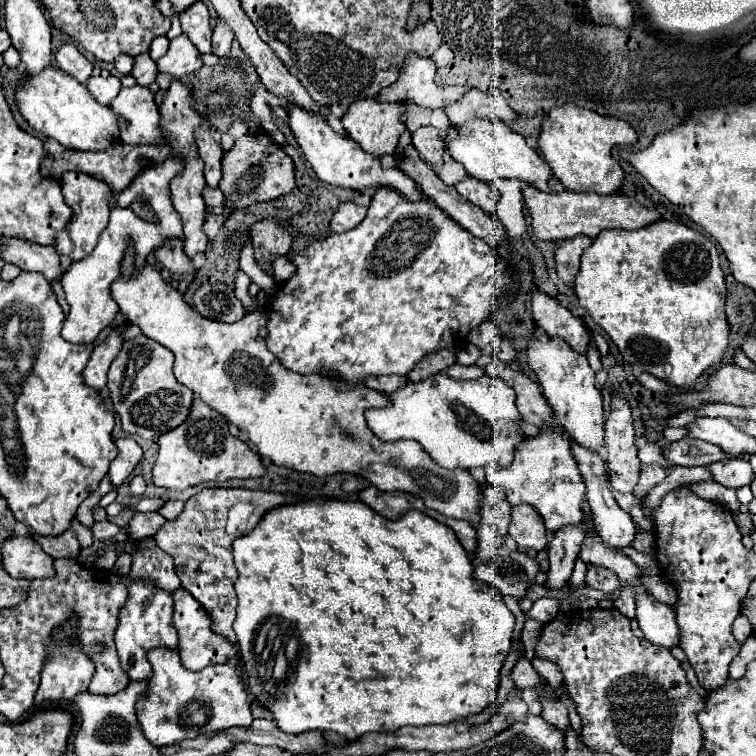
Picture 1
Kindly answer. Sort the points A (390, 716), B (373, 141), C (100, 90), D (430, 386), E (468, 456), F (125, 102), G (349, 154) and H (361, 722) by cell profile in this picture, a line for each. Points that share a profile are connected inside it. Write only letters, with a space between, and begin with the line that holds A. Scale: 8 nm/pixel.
A H
B
C
D E
F
G

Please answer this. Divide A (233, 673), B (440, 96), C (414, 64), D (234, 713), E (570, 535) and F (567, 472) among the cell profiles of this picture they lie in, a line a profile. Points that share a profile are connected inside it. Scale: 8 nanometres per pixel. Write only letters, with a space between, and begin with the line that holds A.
A D
B C
E
F

